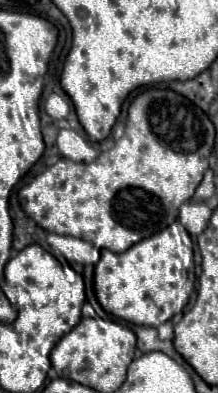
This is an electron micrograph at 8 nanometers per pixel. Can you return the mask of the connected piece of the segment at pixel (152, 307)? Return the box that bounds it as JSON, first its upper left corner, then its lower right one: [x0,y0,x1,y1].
[95,222,193,328]

